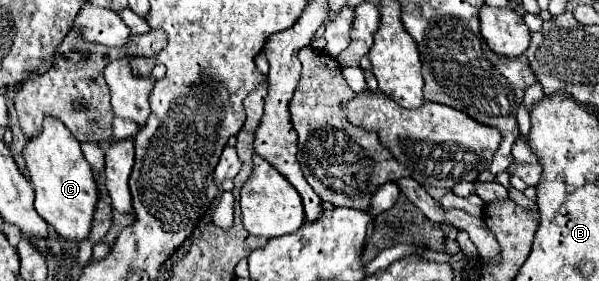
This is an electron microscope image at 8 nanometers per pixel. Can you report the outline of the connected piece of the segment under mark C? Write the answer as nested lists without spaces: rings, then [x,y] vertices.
[[[47,115],[43,127],[23,147],[25,175],[35,189],[37,213],[67,241],[83,241],[89,235],[91,219],[97,207],[97,189],[91,173],[91,165],[81,153],[79,141],[73,139],[71,131]]]

